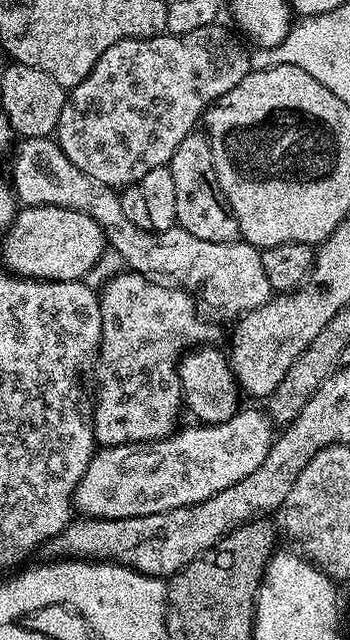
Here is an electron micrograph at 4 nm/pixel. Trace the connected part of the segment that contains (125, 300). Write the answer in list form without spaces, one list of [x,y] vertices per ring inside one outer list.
[[[135,272],[116,274],[99,291],[104,331],[96,362],[96,407],[91,407],[92,431],[101,447],[121,446],[135,442],[156,442],[177,429],[182,414],[180,393],[180,359],[189,348],[217,341],[220,330],[196,311],[198,302],[189,291],[172,284],[161,284],[149,275]]]

